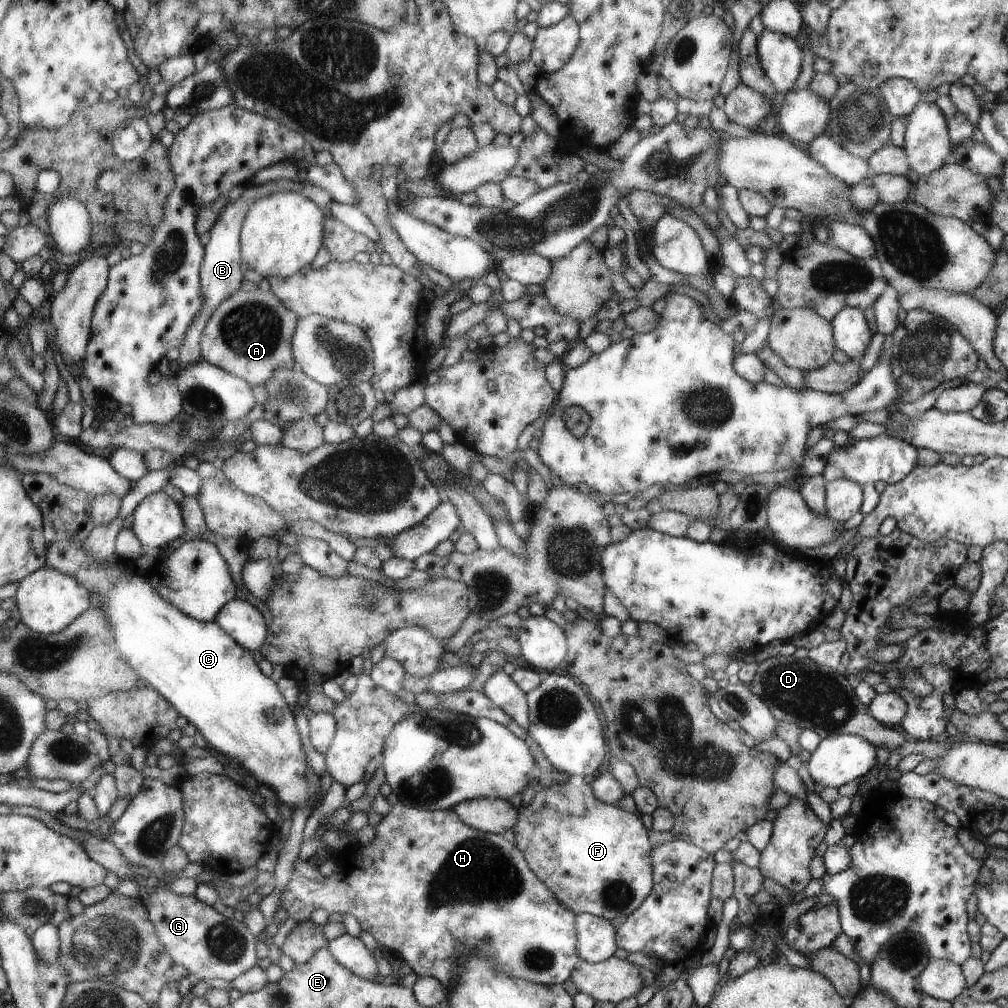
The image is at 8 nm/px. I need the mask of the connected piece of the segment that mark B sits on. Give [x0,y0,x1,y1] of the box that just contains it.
[177,179,334,366]

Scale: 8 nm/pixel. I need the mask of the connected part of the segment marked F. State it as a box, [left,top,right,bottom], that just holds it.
[513,780,655,921]

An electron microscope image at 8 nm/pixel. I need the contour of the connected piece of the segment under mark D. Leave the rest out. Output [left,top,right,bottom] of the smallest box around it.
[748,655,904,752]

